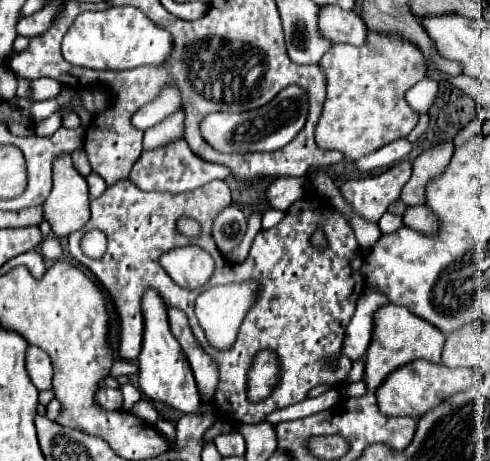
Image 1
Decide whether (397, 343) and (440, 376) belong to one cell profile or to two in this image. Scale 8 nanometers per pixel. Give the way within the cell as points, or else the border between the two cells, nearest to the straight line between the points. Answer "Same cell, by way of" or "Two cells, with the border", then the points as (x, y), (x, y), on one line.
Two cells, with the border (374, 392), (388, 377), (388, 374), (396, 370), (396, 368), (403, 366), (403, 363), (410, 363), (420, 358), (433, 363), (441, 363)

